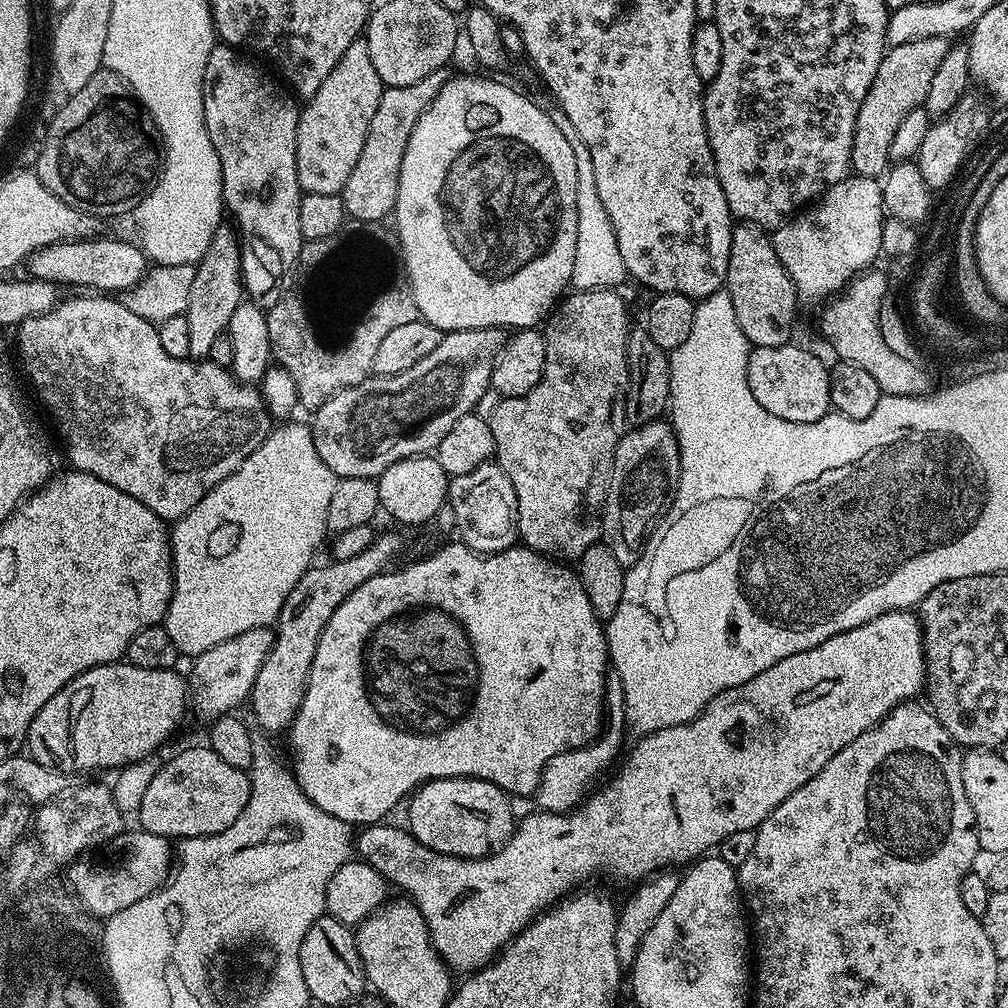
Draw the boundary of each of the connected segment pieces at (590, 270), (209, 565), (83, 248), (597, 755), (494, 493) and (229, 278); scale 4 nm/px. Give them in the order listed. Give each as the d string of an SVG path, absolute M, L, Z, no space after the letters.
M553 107L550 115L554 126L562 130L566 142L574 149L574 170L578 174L578 242L574 246L574 274L571 287L578 292L586 290L619 289L623 280L629 279L626 262L622 262L622 254L618 254L618 238L614 238L614 226L610 226L610 214L606 214L606 206L602 206L602 198L598 198L598 185L594 182L594 161L590 158L590 150L582 138L578 138L578 130L574 130L570 118L560 108Z
M292 422L283 423L286 425L282 428L273 427L268 437L258 446L258 450L254 450L254 454L250 454L246 458L246 462L242 462L242 466L238 466L238 470L234 470L234 474L230 474L222 482L215 484L204 495L202 502L198 502L198 506L191 508L182 519L171 525L172 597L168 603L168 612L164 616L162 627L170 634L170 642L174 642L177 653L184 655L185 652L188 658L201 656L203 652L210 650L210 646L218 646L218 642L226 642L226 638L234 638L234 634L275 625L276 618L280 615L290 590L294 590L294 586L298 586L298 578L302 578L302 574L306 574L317 559L317 557L315 558L316 551L319 550L320 543L323 542L324 536L326 537L328 532L326 510L330 510L330 498L334 494L334 486L338 477L332 473L330 466L326 466L326 462L322 462L322 458L318 458L318 450L314 450L311 427L307 423L288 423Z
M100 239L70 240L37 248L26 261L27 275L57 286L73 284L76 290L91 290L96 294L123 294L140 281L148 271L150 261L139 243Z
M609 670L604 675L604 719L599 736L584 748L575 748L558 754L548 760L544 773L540 776L540 785L534 793L535 807L542 812L571 812L589 795L590 789L597 783L596 779L617 763L616 755L624 744L626 725L624 723L624 691L622 678Z
M489 462L470 470L468 476L453 476L448 482L448 500L456 515L456 532L467 548L477 554L505 552L517 543L516 495L510 478L499 464Z
M222 226L210 242L210 250L198 264L194 282L190 286L190 302L184 311L186 326L190 326L190 350L192 358L207 358L210 346L218 337L225 335L230 317L245 299L244 282L240 279L240 241L231 227Z

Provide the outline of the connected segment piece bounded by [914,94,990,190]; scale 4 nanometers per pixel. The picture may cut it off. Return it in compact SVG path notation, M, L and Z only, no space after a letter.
M964 95L947 114L932 123L930 130L926 130L926 138L922 141L922 150L918 150L914 163L918 166L926 186L930 189L946 189L969 159L968 148L974 147L979 142L980 135L989 131L989 105L987 103L980 104L981 97L972 95Z

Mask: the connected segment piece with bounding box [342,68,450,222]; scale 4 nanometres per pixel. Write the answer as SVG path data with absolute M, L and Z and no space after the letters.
M444 68L434 70L434 74L426 74L422 82L414 82L410 86L397 88L385 87L382 98L378 102L378 110L374 110L374 119L370 121L370 130L366 134L366 146L362 146L362 154L350 178L346 178L346 186L342 193L344 211L356 222L384 222L393 215L398 194L398 174L402 170L402 154L406 154L406 142L410 142L410 134L416 125L416 119L434 102L434 98L442 90L450 76Z

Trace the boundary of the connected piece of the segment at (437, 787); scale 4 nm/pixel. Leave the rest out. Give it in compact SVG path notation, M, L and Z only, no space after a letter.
M455 776L430 780L411 793L406 827L422 846L447 856L478 860L501 848L512 834L514 817L507 792L485 780Z

